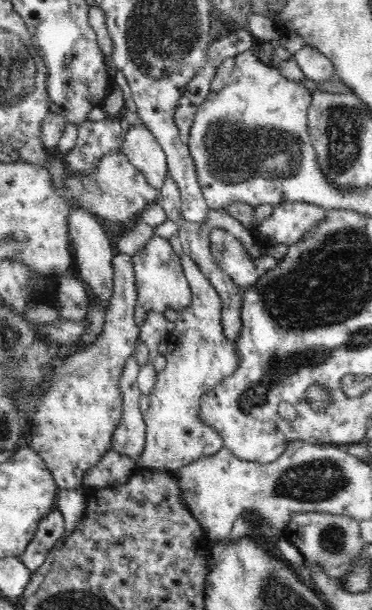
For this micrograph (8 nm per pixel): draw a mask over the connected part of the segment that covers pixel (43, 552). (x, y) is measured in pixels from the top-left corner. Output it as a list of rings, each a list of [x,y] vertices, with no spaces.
[[[55,509],[38,524],[34,538],[31,538],[26,550],[19,557],[21,562],[31,572],[40,569],[51,558],[52,547],[64,534],[64,530],[64,517]]]

